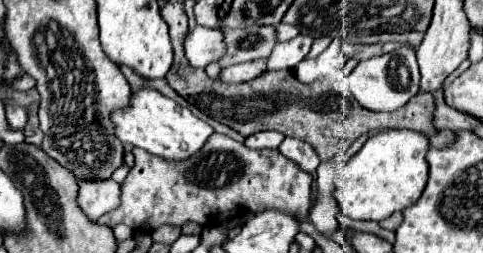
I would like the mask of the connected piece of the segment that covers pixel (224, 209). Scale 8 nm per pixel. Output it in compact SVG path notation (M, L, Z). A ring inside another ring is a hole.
M213 133L193 159L181 163L165 163L165 159L157 159L141 149L133 149L133 155L135 167L121 185L121 207L103 215L99 219L101 225L125 223L133 231L151 233L161 225L181 227L189 221L201 227L221 225L245 211L279 209L293 211L301 219L309 215L313 175L301 171L277 149L253 151L227 135Z

